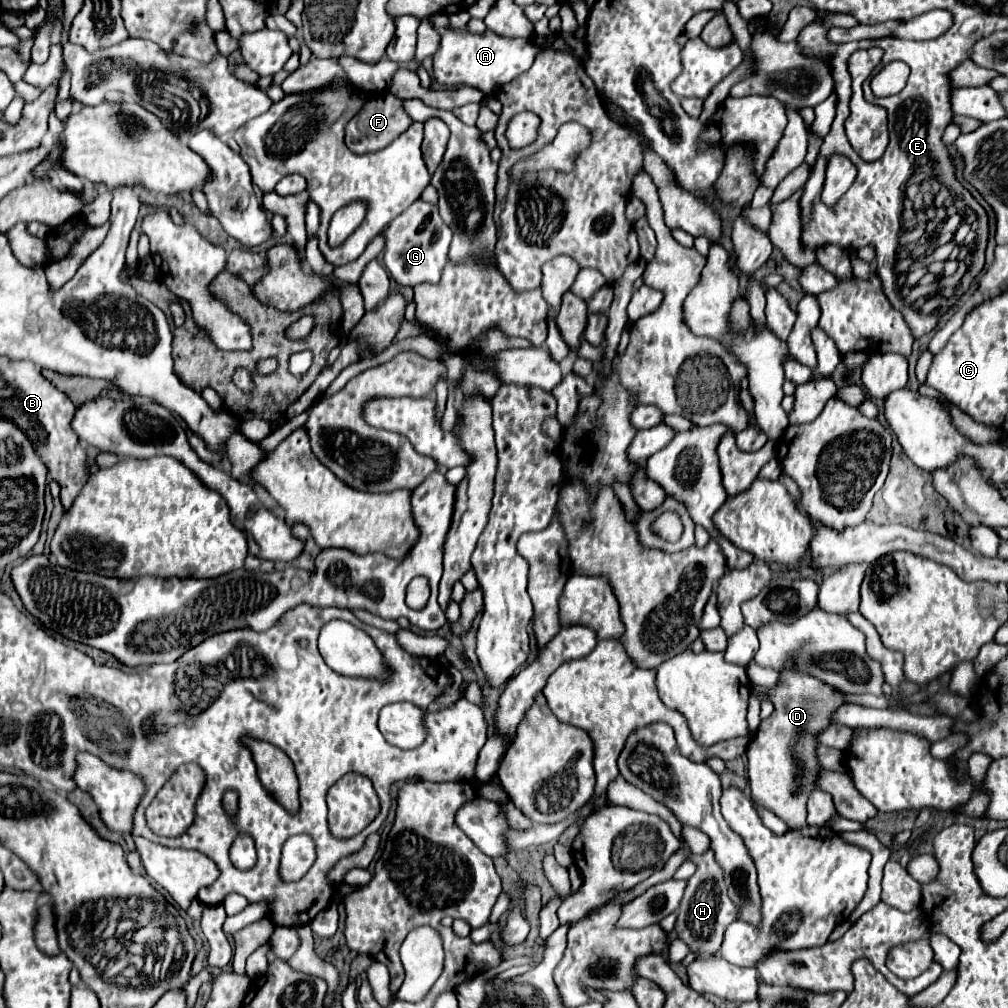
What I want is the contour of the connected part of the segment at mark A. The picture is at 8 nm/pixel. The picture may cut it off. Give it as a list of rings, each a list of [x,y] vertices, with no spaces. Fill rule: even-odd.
[[[466,11],[448,15],[448,27],[440,31],[440,47],[432,57],[436,83],[446,87],[468,85],[490,95],[492,89],[500,87],[500,83],[512,81],[522,71],[530,69],[536,55],[536,47],[530,43],[530,39],[506,39],[492,31],[476,35],[468,31],[468,21],[470,15]]]

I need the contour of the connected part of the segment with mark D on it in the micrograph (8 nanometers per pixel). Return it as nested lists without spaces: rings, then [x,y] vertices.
[[[786,667],[780,673],[780,685],[768,691],[768,699],[774,703],[774,713],[760,723],[760,731],[750,741],[748,751],[746,751],[752,799],[760,807],[778,815],[786,825],[790,825],[790,829],[802,829],[802,827],[806,827],[806,799],[808,799],[808,793],[814,791],[816,773],[820,769],[820,765],[816,761],[816,745],[818,745],[816,733],[830,725],[830,715],[834,713],[836,707],[842,705],[842,695],[840,695],[840,691],[832,689],[830,685]]]

